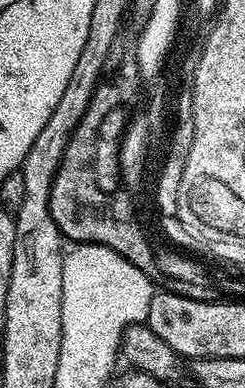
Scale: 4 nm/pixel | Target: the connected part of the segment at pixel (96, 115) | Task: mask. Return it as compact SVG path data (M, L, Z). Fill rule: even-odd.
M130 57L130 67L132 67L132 77L130 77L128 87L120 89L120 85L116 85L116 82L109 78L105 85L97 86L95 93L92 94L92 103L86 109L78 129L74 129L66 145L66 153L62 157L58 173L52 182L50 213L65 240L73 239L71 242L76 245L97 243L103 247L109 247L114 249L114 253L126 257L130 265L134 265L134 251L140 253L140 239L143 235L140 231L136 231L136 223L128 223L128 219L120 215L120 211L124 211L124 199L120 199L120 203L116 203L116 199L108 199L108 191L112 191L112 183L116 183L116 135L120 135L120 123L129 123L124 120L124 115L120 115L120 107L116 107L116 103L130 103L136 107L137 94L142 91L142 70L135 58Z

